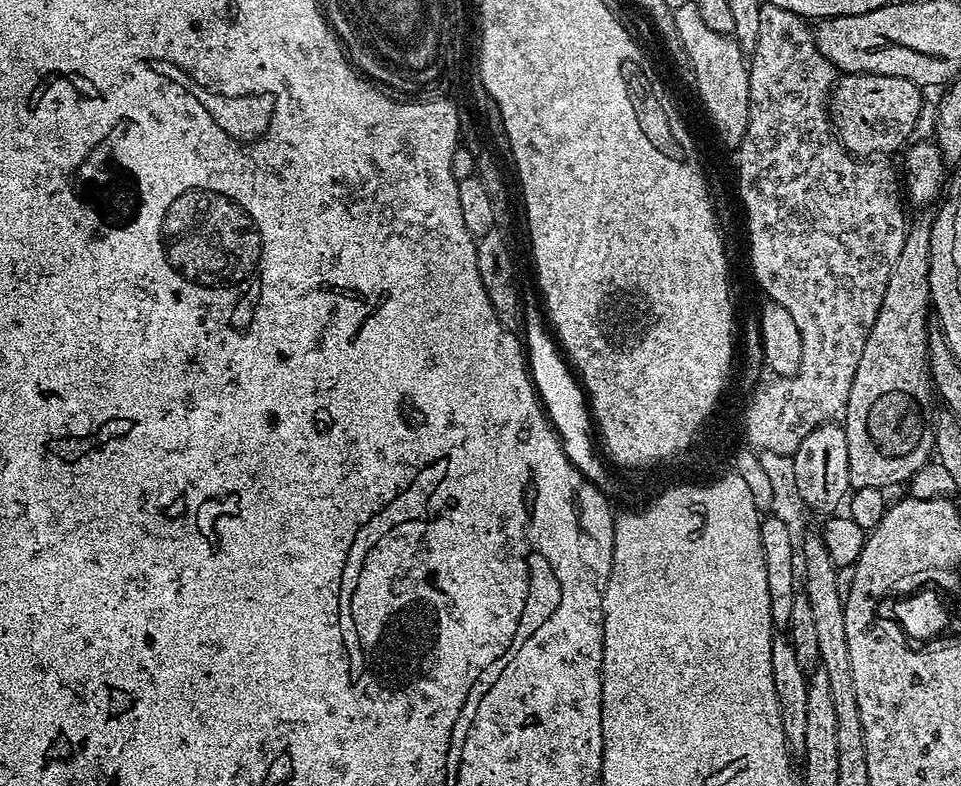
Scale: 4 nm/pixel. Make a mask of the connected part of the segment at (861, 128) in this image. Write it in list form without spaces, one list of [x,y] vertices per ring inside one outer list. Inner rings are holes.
[[[861,72],[841,75],[834,89],[834,124],[844,149],[857,158],[880,158],[885,155],[883,152],[899,153],[911,141],[911,131],[919,120],[920,92],[921,85],[906,78]]]

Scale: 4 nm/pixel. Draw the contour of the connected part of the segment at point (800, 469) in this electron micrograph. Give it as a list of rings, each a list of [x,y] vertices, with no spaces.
[[[839,423],[823,424],[806,438],[798,446],[798,450],[793,452],[791,460],[794,466],[794,475],[797,479],[798,491],[802,496],[804,506],[813,513],[824,512],[832,514],[836,508],[845,503],[850,492],[848,483],[848,451],[846,450],[846,434]]]

